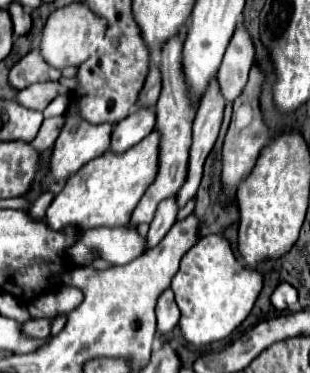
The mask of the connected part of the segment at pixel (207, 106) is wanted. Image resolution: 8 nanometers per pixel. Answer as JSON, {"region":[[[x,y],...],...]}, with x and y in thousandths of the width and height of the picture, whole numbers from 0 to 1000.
{"region":[[[690,201],[671,223],[671,233],[658,239],[652,271],[645,271],[645,292],[632,303],[626,319],[626,367],[619,367],[619,399],[613,399],[613,448],[606,448],[606,480],[587,496],[587,507],[568,517],[574,550],[600,550],[600,539],[613,528],[632,523],[645,480],[652,480],[652,448],[658,432],[671,421],[671,410],[684,405],[710,335],[716,335],[716,314],[723,314],[723,282],[729,265],[716,260],[710,228],[703,228],[703,206]]]}

